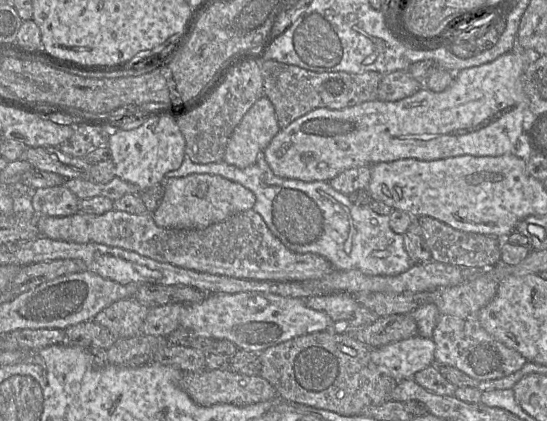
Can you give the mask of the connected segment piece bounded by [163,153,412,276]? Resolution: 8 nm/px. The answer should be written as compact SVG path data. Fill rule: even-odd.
M259 153L253 165L243 169L225 161L197 164L185 155L181 166L167 172L163 181L190 174L219 175L243 185L256 197L253 210L261 215L273 235L288 249L323 256L337 271L358 270L371 276L395 276L412 265L404 248L404 237L391 229L389 215L380 215L369 205L354 205L328 181L305 182L278 177L263 153Z

